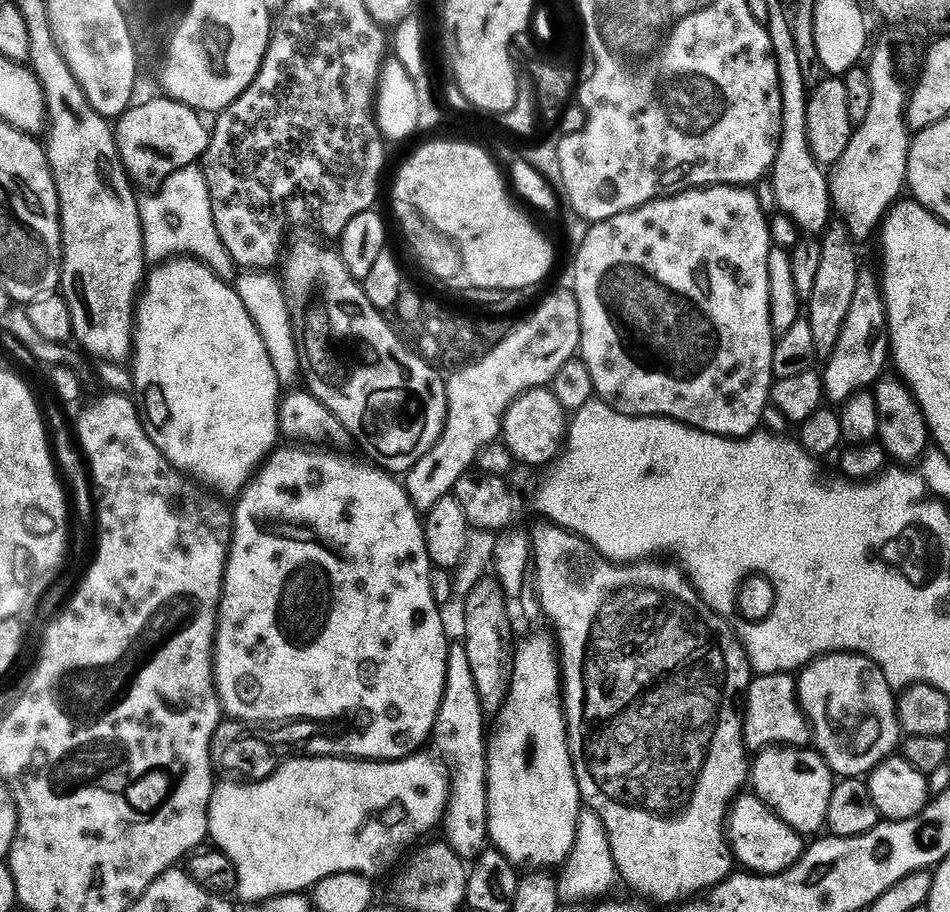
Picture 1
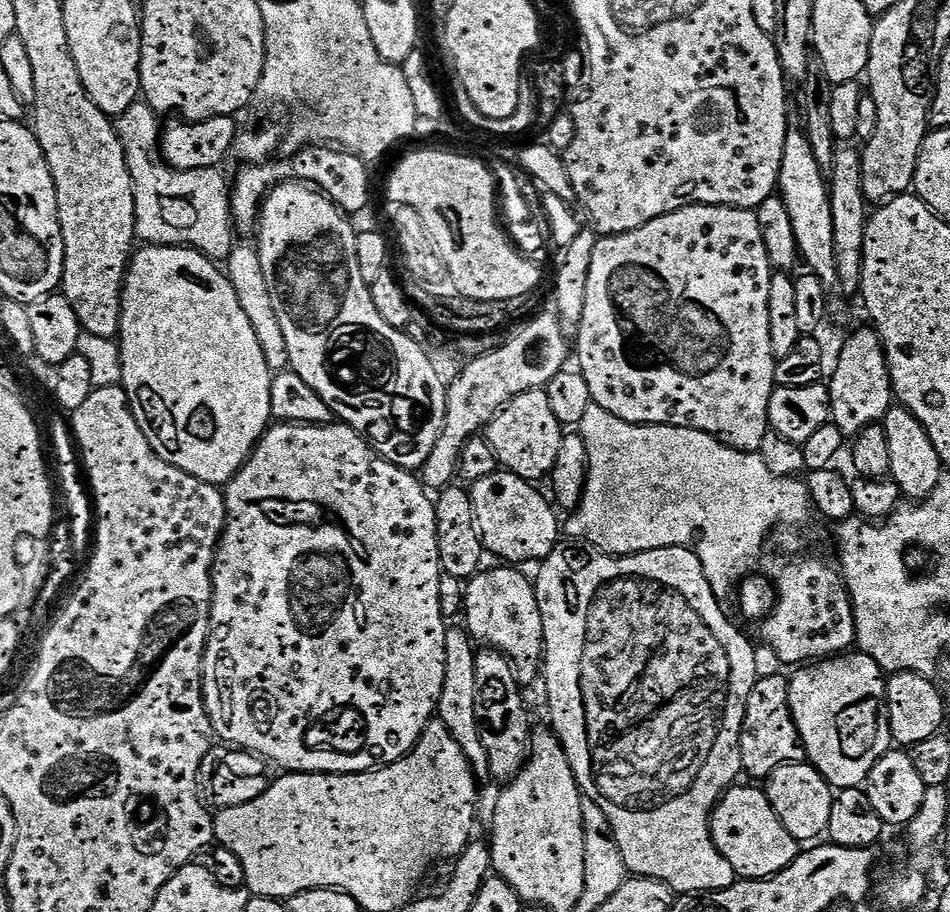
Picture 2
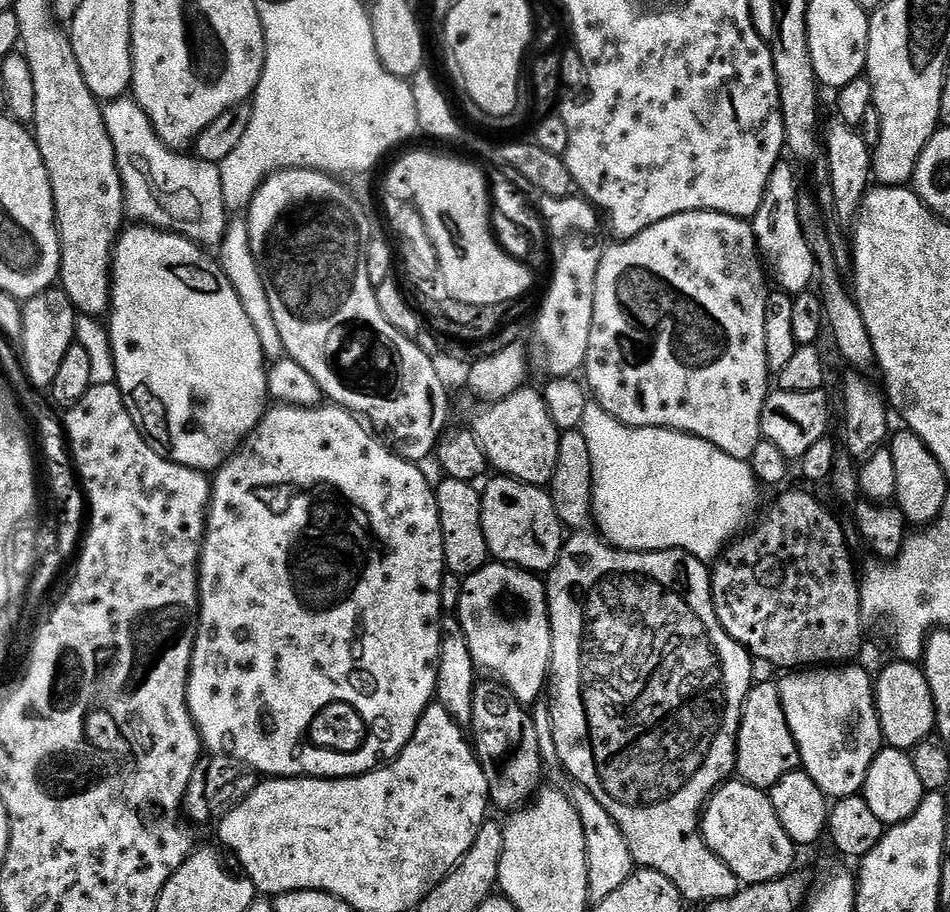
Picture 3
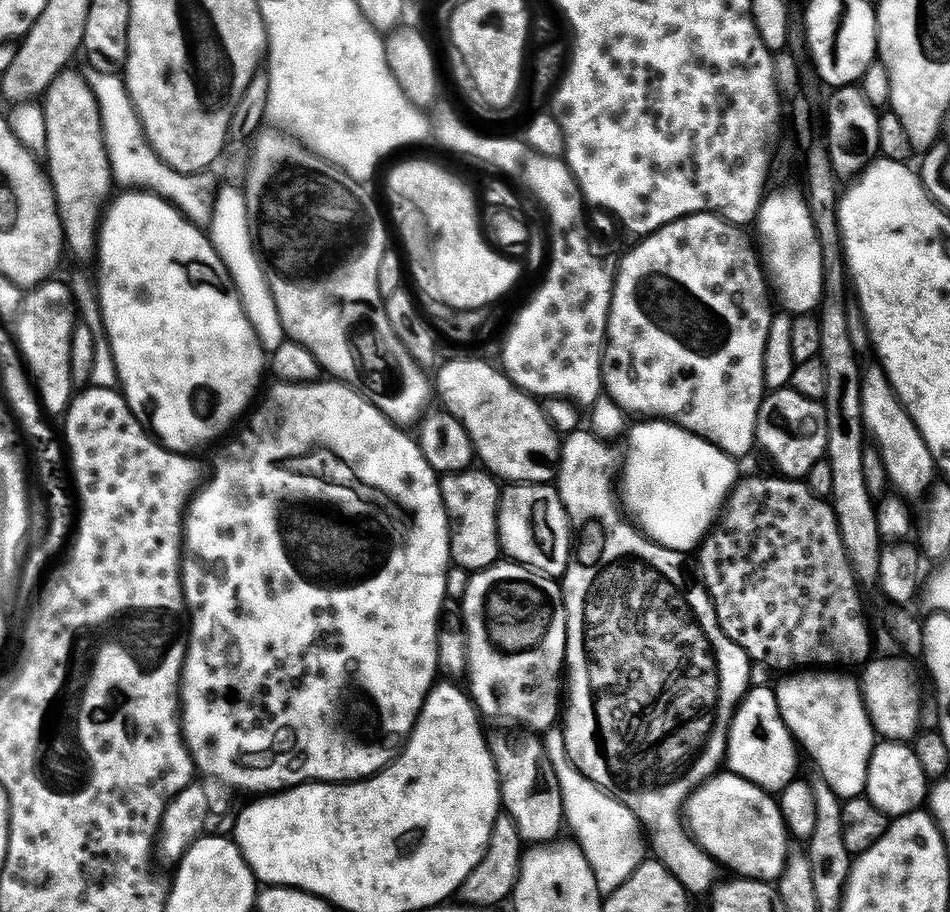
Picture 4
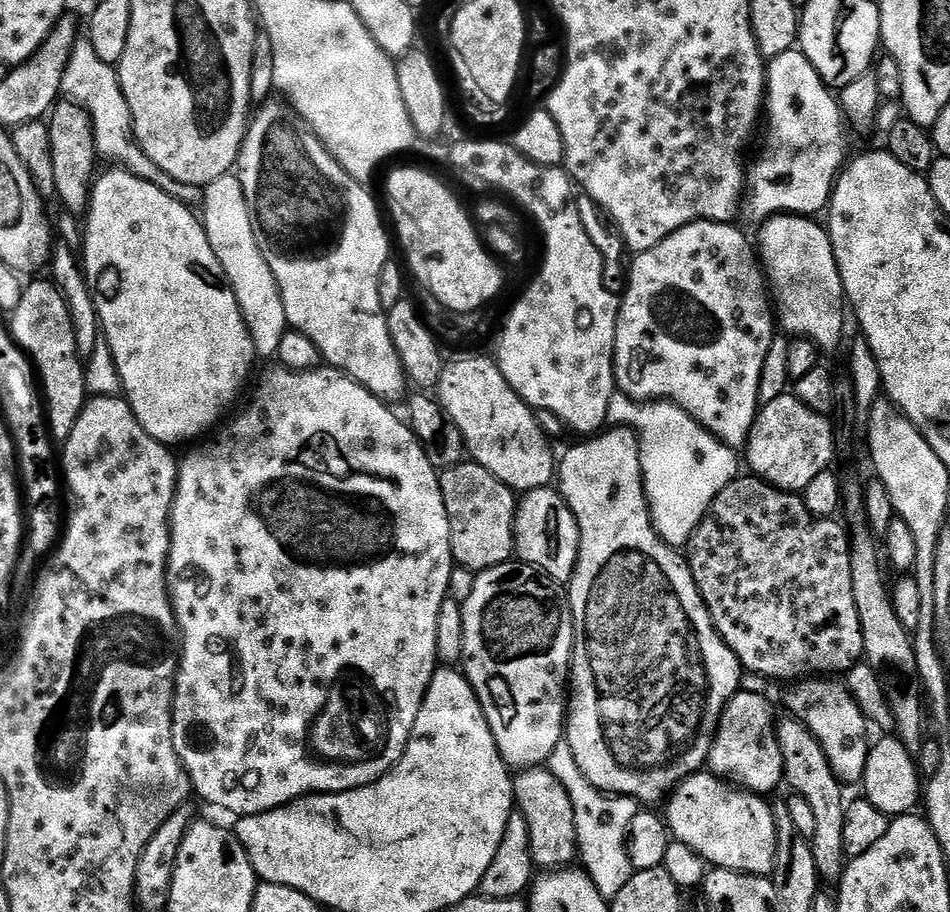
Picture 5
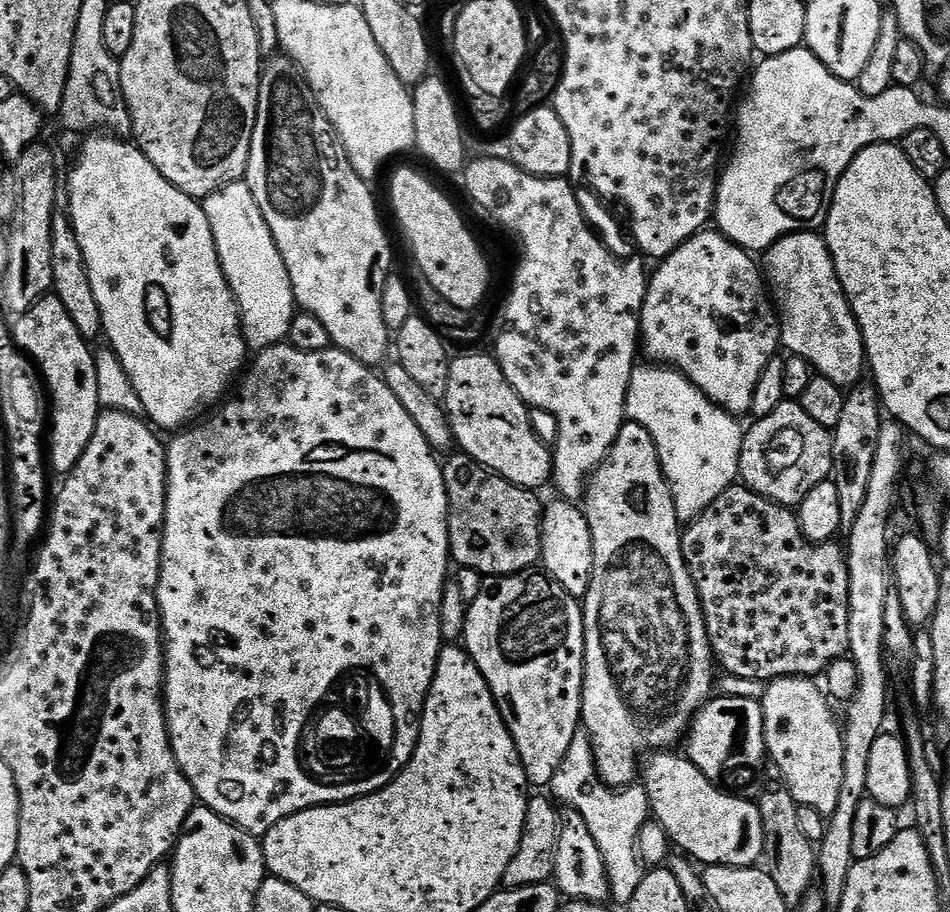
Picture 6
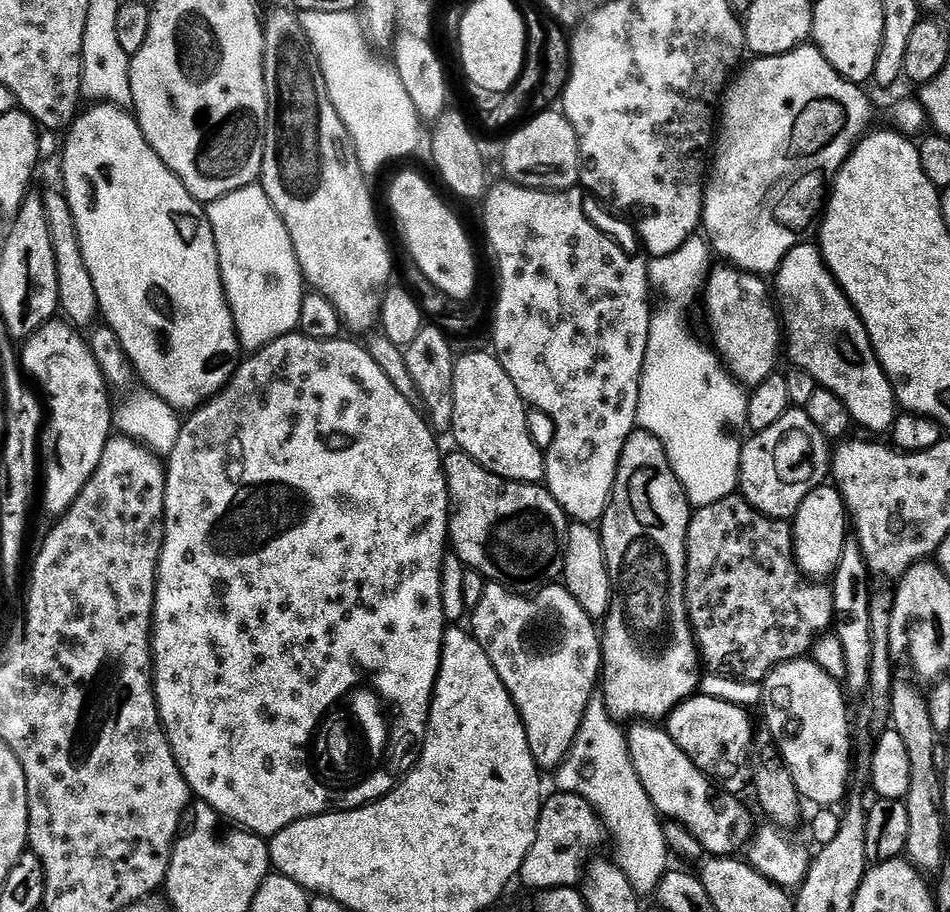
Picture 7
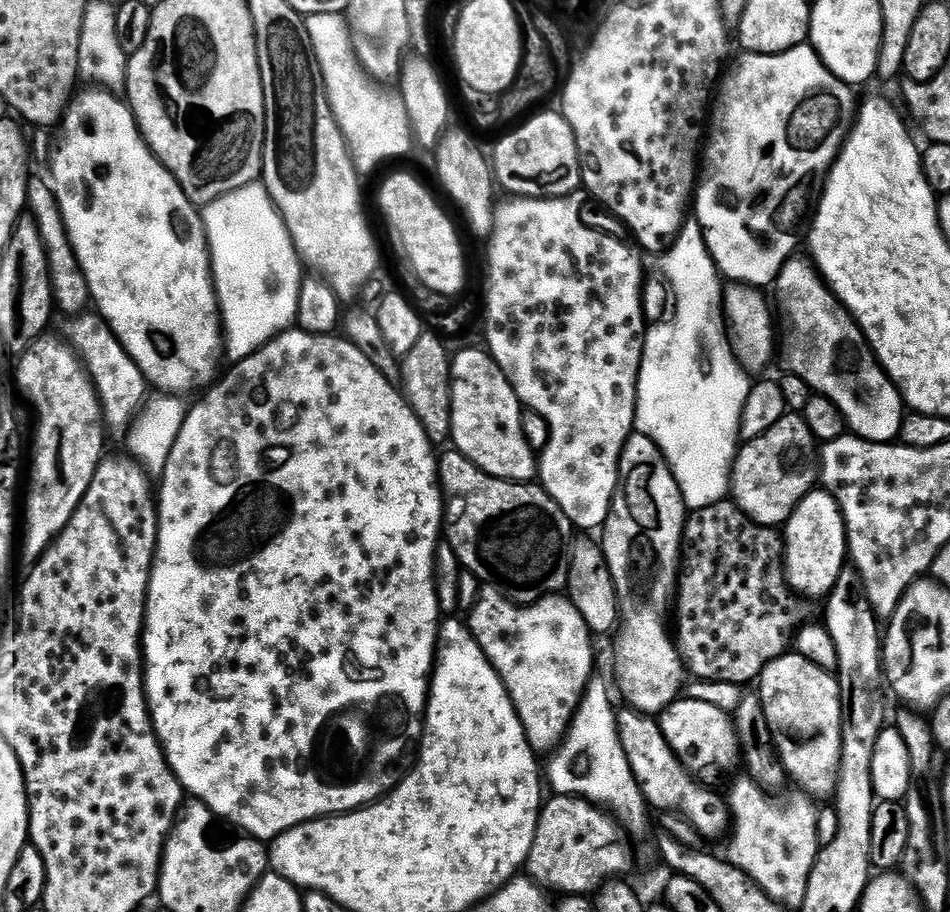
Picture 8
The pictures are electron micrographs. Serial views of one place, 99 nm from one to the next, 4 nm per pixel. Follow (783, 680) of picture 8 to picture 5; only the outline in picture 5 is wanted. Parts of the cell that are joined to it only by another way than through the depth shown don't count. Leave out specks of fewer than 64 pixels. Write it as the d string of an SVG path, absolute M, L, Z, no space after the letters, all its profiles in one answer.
M795 718L787 719L784 721L781 719L776 729L776 737L784 759L784 780L792 787L791 791L795 795L806 798L806 802L813 810L815 829L810 843L817 877L839 878L843 876L846 867L842 842L842 830L846 826L846 799L844 800L846 788L834 774L818 738L814 738L814 734L802 721Z

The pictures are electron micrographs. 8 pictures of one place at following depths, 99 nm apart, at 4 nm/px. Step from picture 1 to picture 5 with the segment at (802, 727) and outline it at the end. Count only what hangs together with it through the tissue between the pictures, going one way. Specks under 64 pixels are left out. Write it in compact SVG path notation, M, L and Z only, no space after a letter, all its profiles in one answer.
M747 690L737 692L720 715L720 729L708 755L707 767L711 775L723 778L745 792L769 794L774 791L784 780L784 759L776 737L777 727L766 697Z

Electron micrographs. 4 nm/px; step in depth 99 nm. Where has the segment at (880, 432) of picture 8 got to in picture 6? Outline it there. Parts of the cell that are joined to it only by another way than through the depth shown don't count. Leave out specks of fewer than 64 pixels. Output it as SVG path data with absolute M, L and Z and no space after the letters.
M819 231L795 232L783 236L778 242L768 247L762 256L762 272L770 289L771 299L778 309L780 322L780 342L785 353L801 356L807 364L812 365L819 375L830 378L842 389L849 389L861 383L866 372L866 353L864 339L860 333L858 322L854 318L852 308L848 305L848 295L840 285L832 255L828 249L828 241Z

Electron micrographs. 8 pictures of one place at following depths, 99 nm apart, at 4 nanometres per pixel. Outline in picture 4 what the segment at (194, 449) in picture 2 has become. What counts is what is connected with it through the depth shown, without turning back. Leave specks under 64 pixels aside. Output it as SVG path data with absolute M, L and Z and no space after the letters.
M128 190L120 195L124 196L118 197L119 195L117 195L107 205L102 217L100 235L98 237L98 261L100 260L98 295L100 310L109 345L112 347L118 384L122 389L124 399L128 401L132 413L144 423L145 429L155 439L159 440L168 451L181 454L196 454L199 448L204 448L207 444L214 443L219 436L225 435L224 437L227 437L229 435L227 432L232 427L234 427L233 429L237 427L236 419L240 415L243 417L253 407L254 401L261 391L260 383L264 380L264 368L266 372L266 353L260 344L260 339L250 322L250 318L246 314L246 310L242 306L240 295L236 293L232 276L228 273L228 268L222 262L220 255L216 253L216 247L212 245L205 229L191 224L173 204L169 204L168 201L151 192Z

